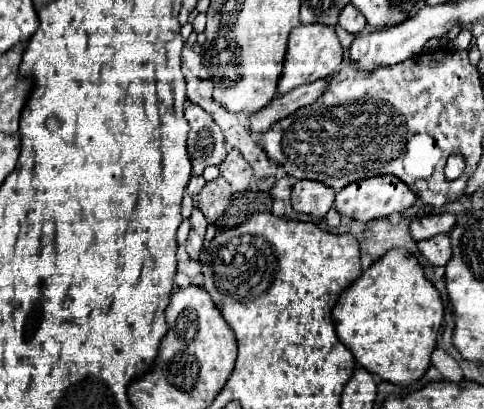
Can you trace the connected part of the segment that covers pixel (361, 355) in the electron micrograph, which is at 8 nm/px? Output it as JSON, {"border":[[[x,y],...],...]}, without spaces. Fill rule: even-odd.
{"border":[[[389,250],[341,294],[341,300],[333,308],[333,326],[339,340],[353,352],[361,368],[377,374],[385,382],[409,386],[417,382],[431,364],[431,352],[437,346],[437,332],[443,324],[443,310],[441,296],[423,276],[423,268],[419,266],[417,258],[407,250]]]}

